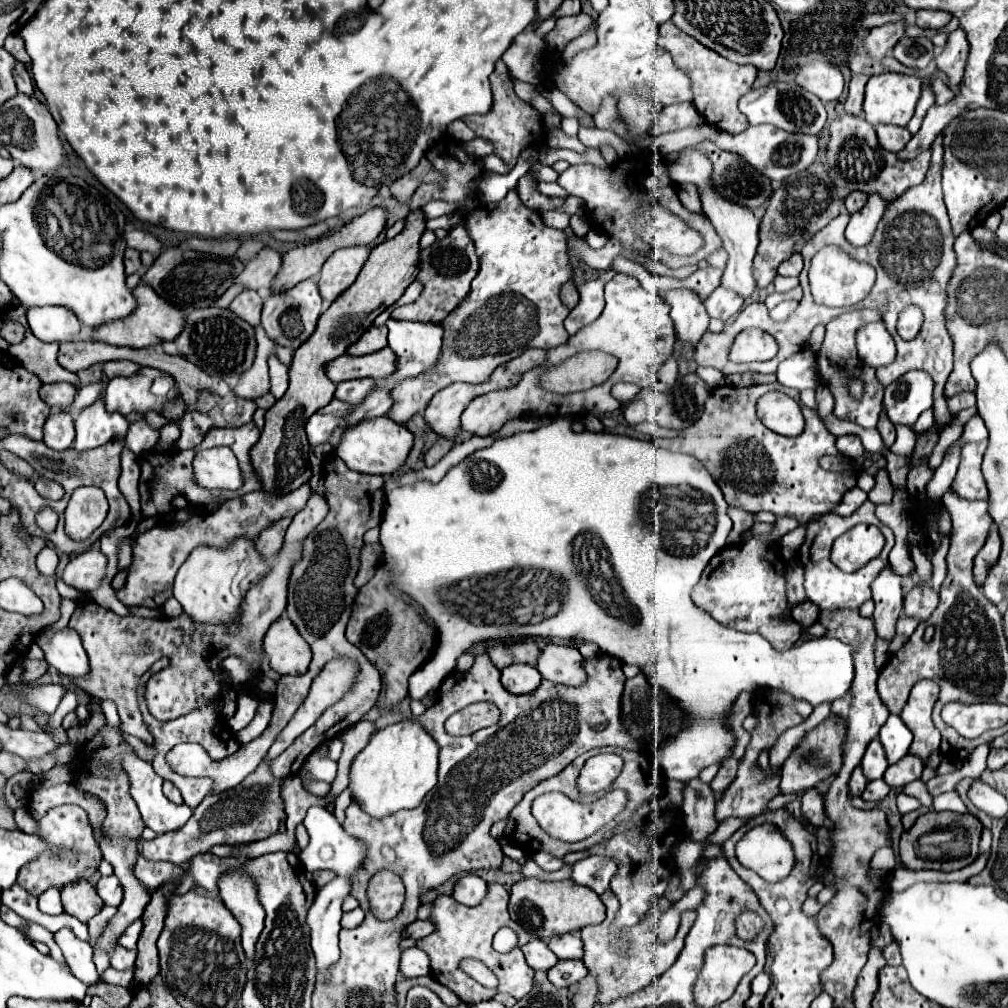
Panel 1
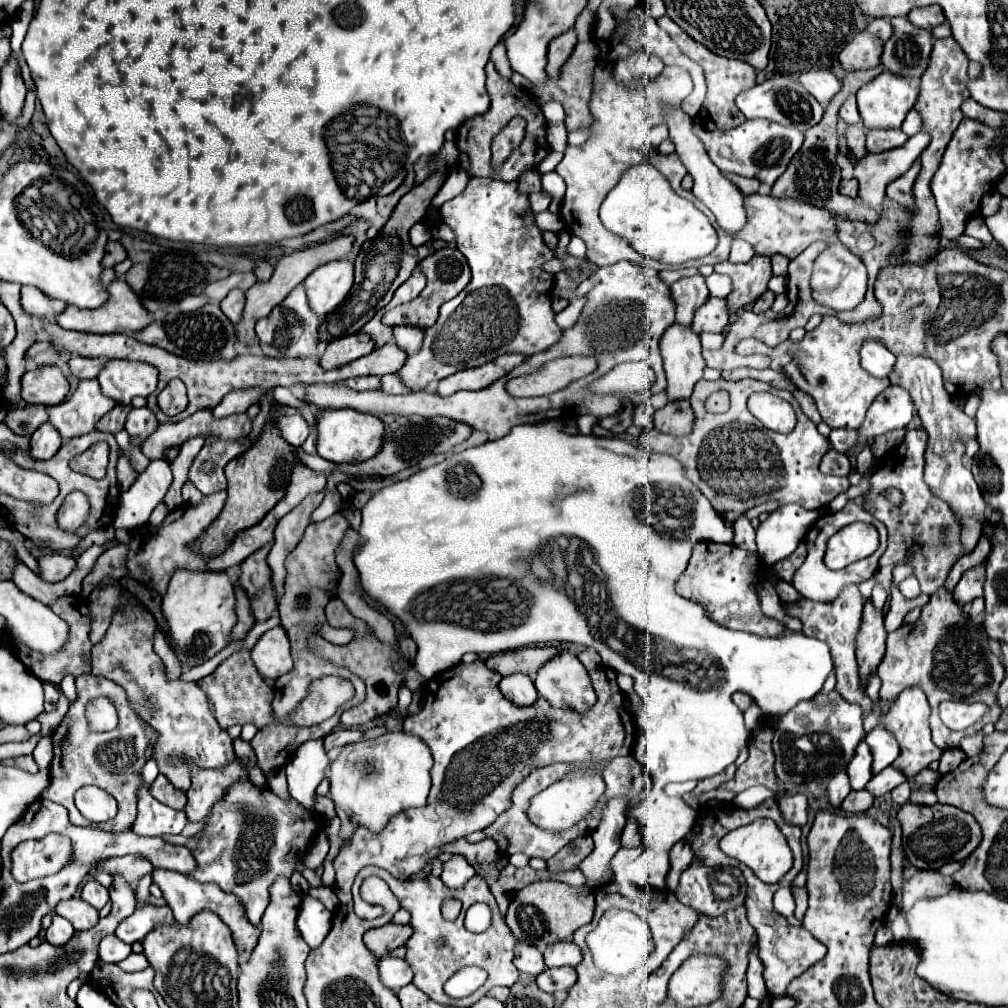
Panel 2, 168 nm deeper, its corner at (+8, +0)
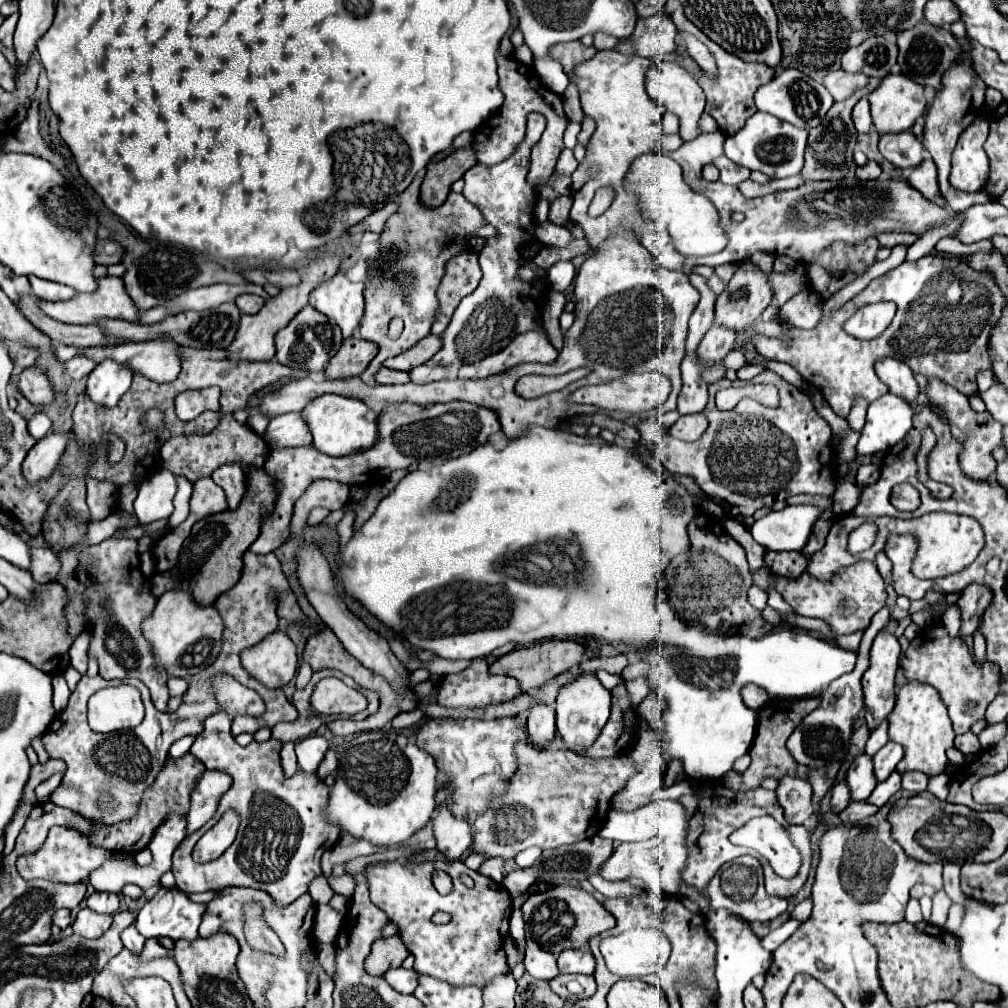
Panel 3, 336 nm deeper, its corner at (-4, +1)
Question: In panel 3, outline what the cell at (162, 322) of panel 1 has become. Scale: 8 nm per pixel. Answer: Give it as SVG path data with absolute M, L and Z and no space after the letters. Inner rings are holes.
M100 277L98 279L98 291L92 291L90 295L86 293L76 293L74 299L62 301L62 303L50 303L50 301L38 301L40 309L62 323L74 323L74 325L88 325L88 323L96 323L96 319L100 317L108 317L108 319L124 319L124 321L136 321L138 319L138 309L132 303L132 299L128 297L124 283L120 277Z

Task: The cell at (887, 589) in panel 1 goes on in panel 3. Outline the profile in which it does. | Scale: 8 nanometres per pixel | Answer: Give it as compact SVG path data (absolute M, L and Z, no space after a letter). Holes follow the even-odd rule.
M882 629L870 649L870 667L862 677L864 703L866 703L866 721L868 731L874 731L894 709L894 675L898 669L900 643L898 639Z

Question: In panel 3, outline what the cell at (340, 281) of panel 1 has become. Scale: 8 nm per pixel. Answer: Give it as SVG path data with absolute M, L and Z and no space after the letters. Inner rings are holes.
M336 273L310 295L310 305L332 319L342 329L344 339L348 339L364 315L362 289L364 283L352 283L342 273Z

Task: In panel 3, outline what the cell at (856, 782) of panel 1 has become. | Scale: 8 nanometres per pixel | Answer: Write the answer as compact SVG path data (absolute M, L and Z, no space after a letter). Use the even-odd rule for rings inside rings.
M840 781L834 785L834 789L830 793L830 807L834 813L840 813L848 807L848 803L850 803L850 791L848 791L846 783Z

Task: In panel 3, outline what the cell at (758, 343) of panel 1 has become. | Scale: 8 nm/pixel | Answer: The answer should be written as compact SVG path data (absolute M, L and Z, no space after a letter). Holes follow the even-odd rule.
M930 253L918 261L904 261L886 275L874 279L862 293L852 297L840 309L834 309L826 321L814 329L794 329L778 339L758 335L754 347L760 355L792 365L800 375L818 387L832 411L846 417L856 395L876 401L888 387L874 373L874 363L884 357L894 357L912 367L914 373L938 377L960 393L968 395L976 389L976 373L990 369L988 337L998 323L1004 307L994 277L986 271L974 271L966 263L958 263L946 255ZM894 301L898 305L892 325L872 341L858 341L842 331L842 323L854 315L862 303Z

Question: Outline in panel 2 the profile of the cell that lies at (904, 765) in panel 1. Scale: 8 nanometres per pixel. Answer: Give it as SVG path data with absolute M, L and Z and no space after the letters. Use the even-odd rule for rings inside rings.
M890 766L890 768L884 768L882 772L874 774L874 778L866 784L866 790L872 792L874 796L882 796L886 792L892 792L896 786L900 786L906 780L908 778L904 776L904 772L898 772L894 766Z

